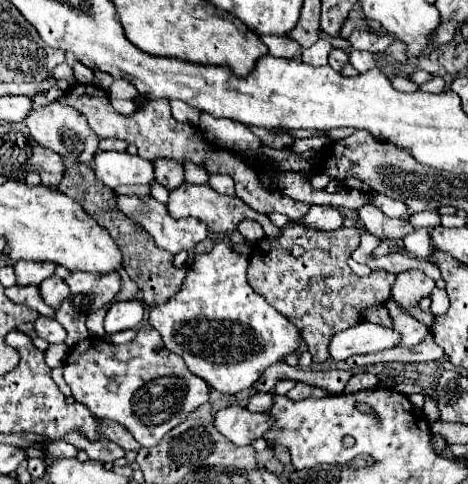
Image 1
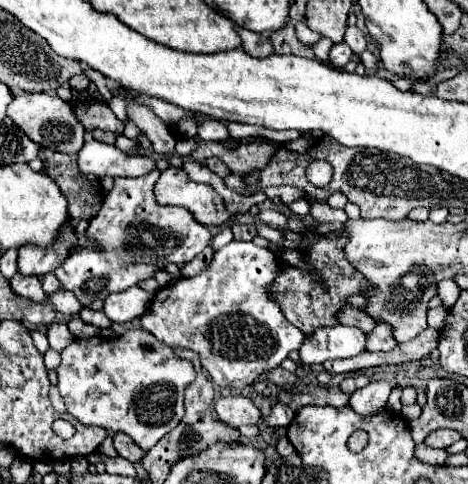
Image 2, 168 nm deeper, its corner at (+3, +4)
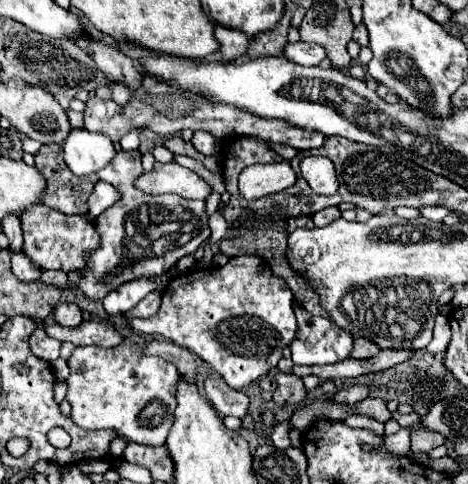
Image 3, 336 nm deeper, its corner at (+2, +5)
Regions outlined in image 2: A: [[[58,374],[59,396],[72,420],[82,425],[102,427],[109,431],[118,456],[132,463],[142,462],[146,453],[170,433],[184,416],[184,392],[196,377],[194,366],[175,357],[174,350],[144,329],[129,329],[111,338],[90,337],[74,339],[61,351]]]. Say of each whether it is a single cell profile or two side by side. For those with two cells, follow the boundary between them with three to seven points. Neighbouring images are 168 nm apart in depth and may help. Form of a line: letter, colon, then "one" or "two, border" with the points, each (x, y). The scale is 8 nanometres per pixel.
A: two, border (112, 435), (115, 432), (123, 432), (139, 447), (147, 451)

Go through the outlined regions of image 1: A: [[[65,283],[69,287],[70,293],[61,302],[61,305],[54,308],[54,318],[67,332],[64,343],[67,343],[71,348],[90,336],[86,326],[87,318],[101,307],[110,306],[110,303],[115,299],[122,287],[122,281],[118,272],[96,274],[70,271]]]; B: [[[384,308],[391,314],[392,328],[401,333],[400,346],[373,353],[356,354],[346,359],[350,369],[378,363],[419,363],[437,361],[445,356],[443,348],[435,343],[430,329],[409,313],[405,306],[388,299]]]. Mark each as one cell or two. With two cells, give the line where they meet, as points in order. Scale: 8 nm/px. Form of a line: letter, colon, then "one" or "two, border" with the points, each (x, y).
A: one
B: two, border (429, 334), (410, 347), (400, 346)

